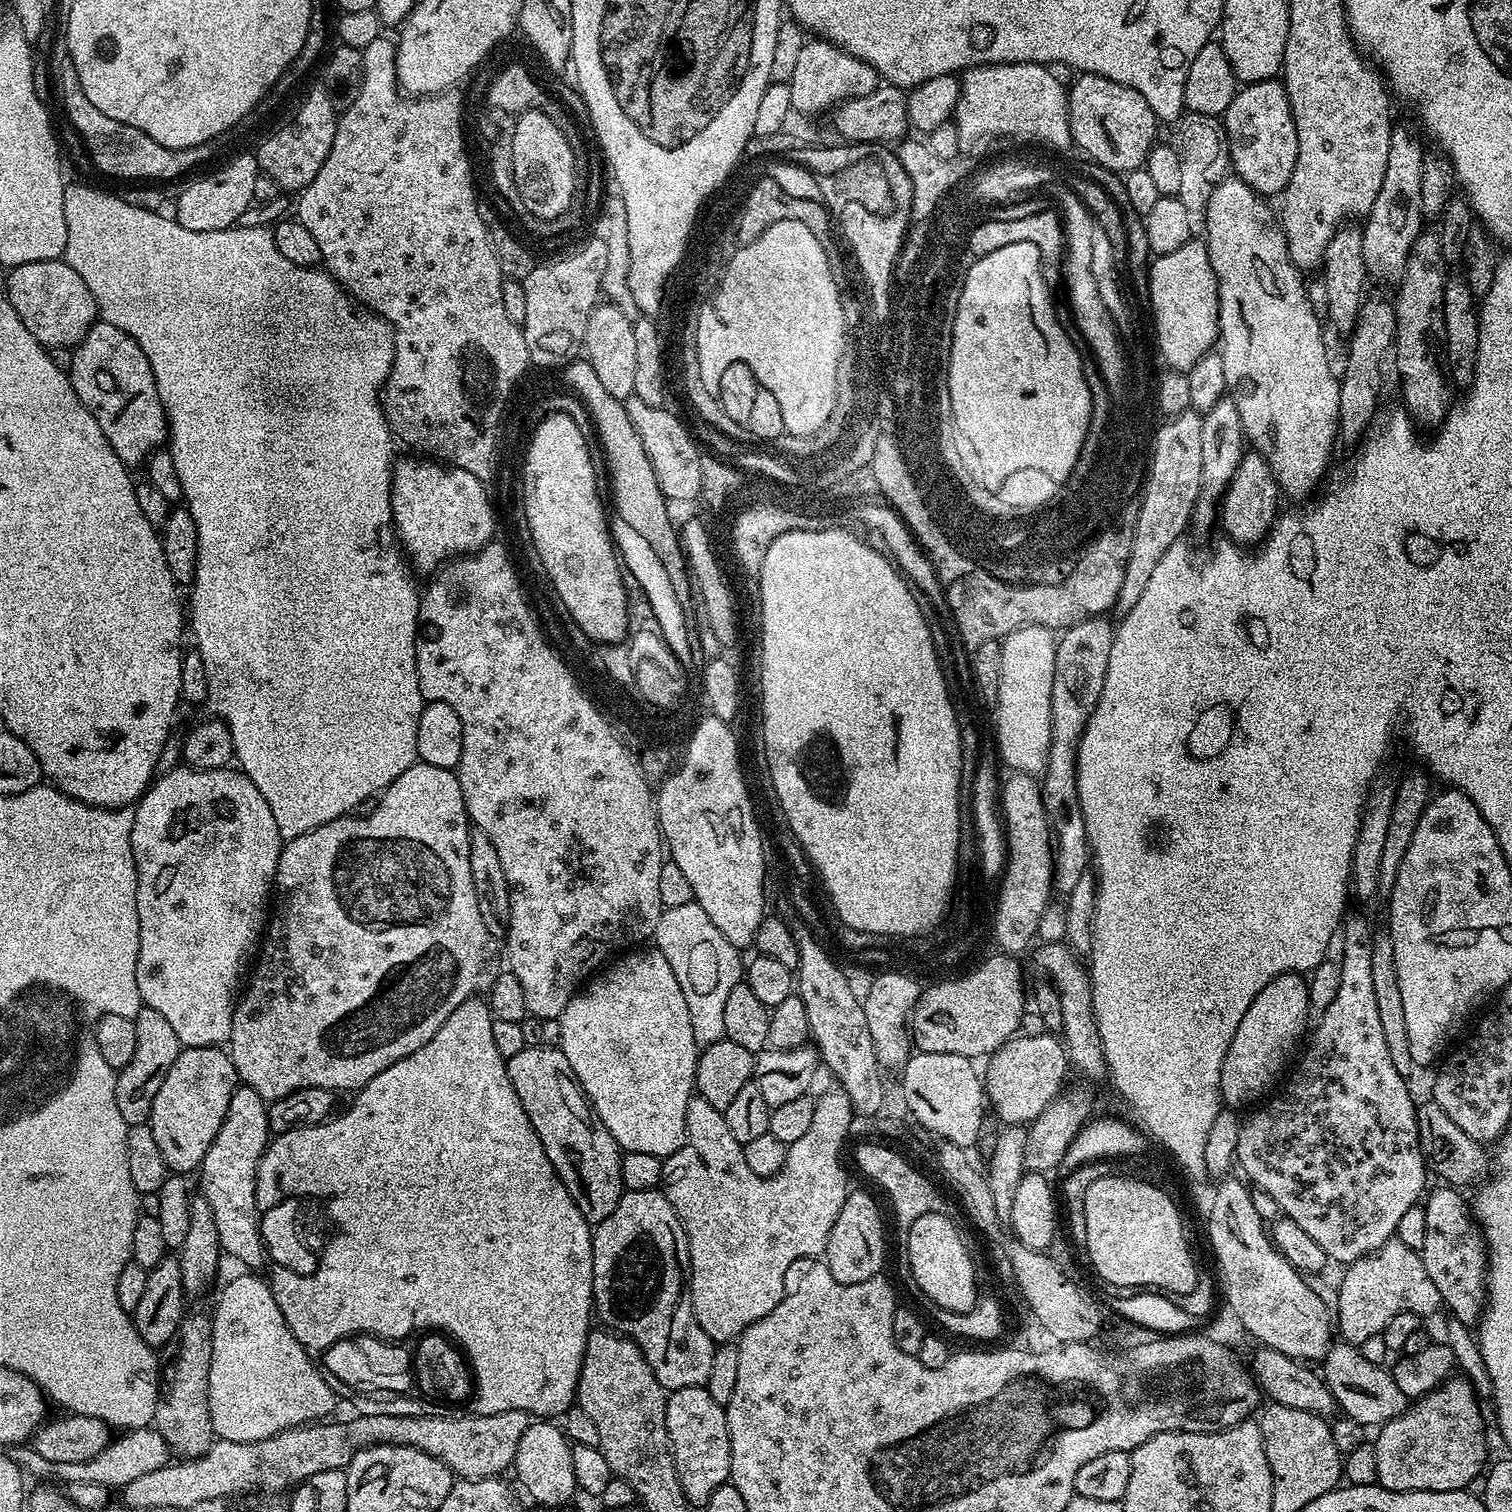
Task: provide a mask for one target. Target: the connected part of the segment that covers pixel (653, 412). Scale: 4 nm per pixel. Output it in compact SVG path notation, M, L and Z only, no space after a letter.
M634 394L624 401L626 414L630 414L630 422L634 422L634 430L638 430L638 438L642 438L642 446L646 446L646 458L650 458L650 466L654 466L654 478L658 478L658 486L662 486L662 494L670 502L676 500L692 500L703 493L702 486L702 448L690 431L689 425L679 420L677 413L649 407L649 402L642 402Z

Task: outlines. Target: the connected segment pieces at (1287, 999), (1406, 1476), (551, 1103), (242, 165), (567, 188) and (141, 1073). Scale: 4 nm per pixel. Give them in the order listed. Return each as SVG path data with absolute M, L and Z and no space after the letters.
M1299 973L1276 976L1261 990L1239 1023L1222 1062L1220 1099L1227 1107L1240 1110L1243 1104L1255 1105L1277 1087L1276 1079L1285 1075L1284 1066L1307 1033L1309 1014L1312 1007L1307 981Z
M1456 1374L1445 1380L1439 1388L1409 1403L1401 1416L1379 1425L1377 1432L1380 1433L1374 1439L1374 1447L1378 1454L1380 1487L1391 1492L1458 1492L1467 1489L1468 1483L1485 1471L1484 1459L1488 1456L1488 1436L1484 1433L1480 1402L1481 1397L1471 1382L1463 1375Z
M524 1047L506 1063L510 1082L518 1094L518 1102L522 1102L522 1110L526 1110L526 1118L530 1118L546 1150L546 1158L550 1158L558 1178L564 1183L566 1190L570 1190L570 1198L574 1198L578 1210L582 1210L588 1223L593 1226L602 1223L610 1214L614 1214L626 1191L622 1182L622 1150L610 1134L610 1130L606 1130L604 1123L593 1112L588 1097L584 1095L584 1089L577 1082L576 1075L572 1073L570 1062L566 1062L566 1054L560 1051L559 1047Z
M251 151L244 152L241 156L236 156L233 160L225 162L221 168L216 168L213 172L208 172L205 176L200 176L197 180L189 179L184 189L177 196L174 196L174 219L186 230L226 230L235 225L237 218L254 204L254 182L262 175L260 165L257 164L255 155Z
M539 110L523 112L515 117L516 125L513 132L513 154L510 165L513 168L514 186L520 195L519 207L525 208L536 220L559 220L569 215L574 192L578 187L576 171L576 155L570 150L570 142L566 134Z
M141 1007L134 1019L136 1022L134 1056L116 1074L118 1111L129 1126L147 1124L148 1116L154 1106L154 1094L158 1094L158 1086L162 1086L162 1078L166 1078L166 1070L174 1066L174 1058L178 1058L182 1047L178 1034L174 1034L170 1022L166 1022L166 1018L158 1014L158 1010Z

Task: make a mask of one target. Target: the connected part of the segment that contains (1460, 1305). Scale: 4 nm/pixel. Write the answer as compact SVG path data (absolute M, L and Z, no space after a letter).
M1440 1186L1432 1197L1427 1197L1428 1204L1423 1205L1426 1242L1419 1249L1419 1254L1424 1260L1426 1274L1430 1274L1430 1282L1434 1282L1438 1290L1443 1307L1462 1323L1472 1326L1479 1321L1486 1307L1488 1257L1473 1213L1456 1192L1459 1191L1455 1187Z

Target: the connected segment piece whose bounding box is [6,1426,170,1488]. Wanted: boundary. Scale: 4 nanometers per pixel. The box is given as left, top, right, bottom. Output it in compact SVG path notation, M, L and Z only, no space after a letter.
M153 1427L131 1429L119 1436L122 1437L118 1439L115 1437L109 1441L106 1450L86 1462L50 1462L49 1459L42 1457L34 1446L28 1444L9 1445L6 1453L10 1461L20 1470L20 1474L27 1479L55 1480L64 1484L96 1483L109 1488L115 1486L123 1488L135 1479L164 1467L169 1461L169 1448Z

